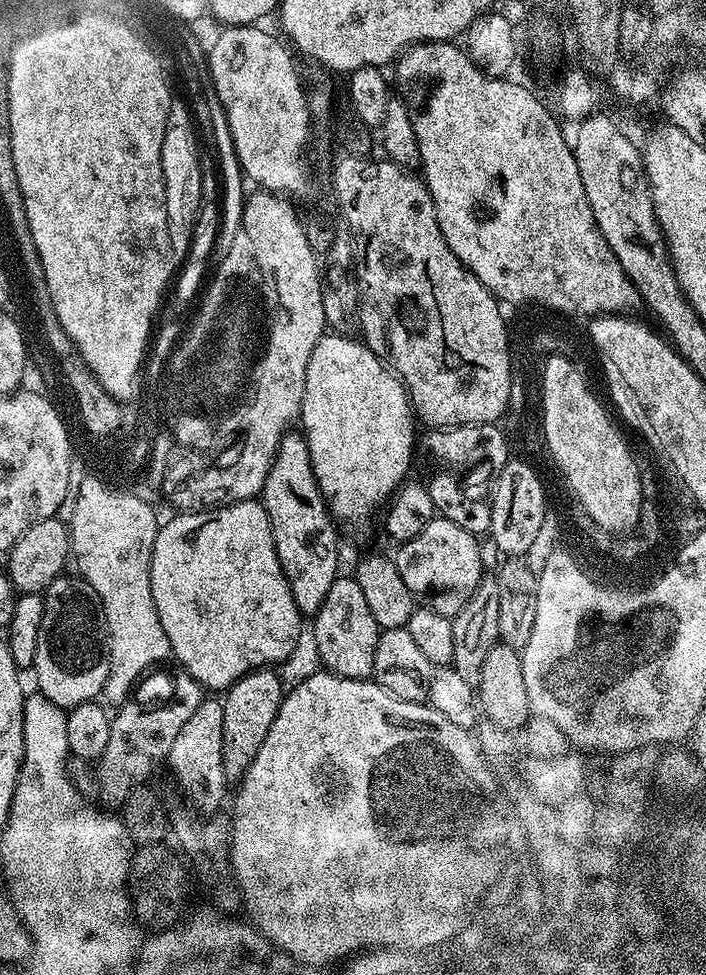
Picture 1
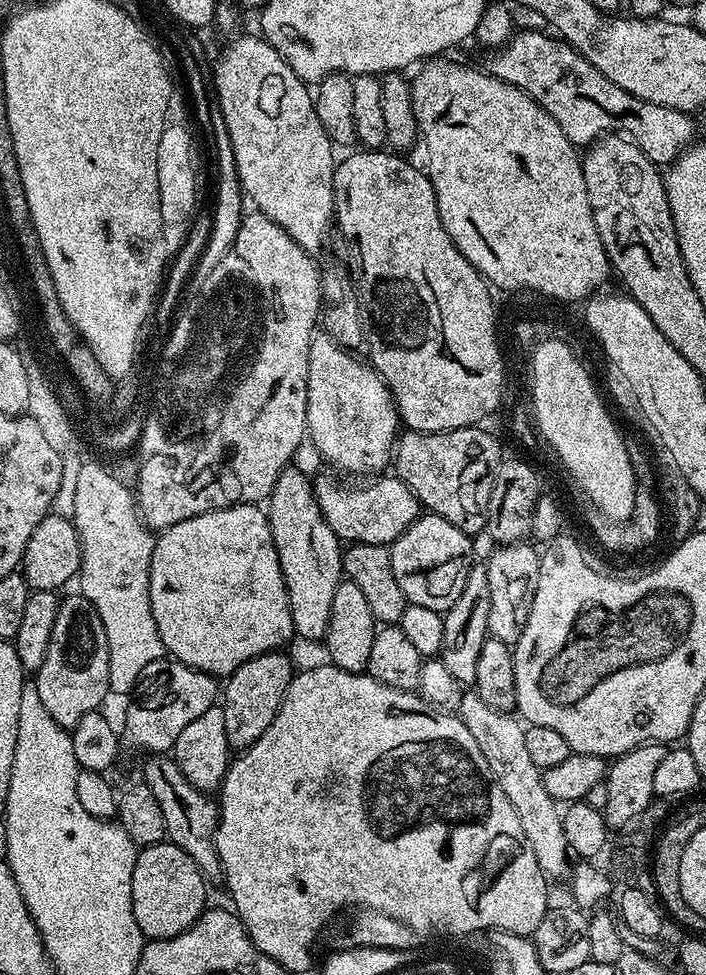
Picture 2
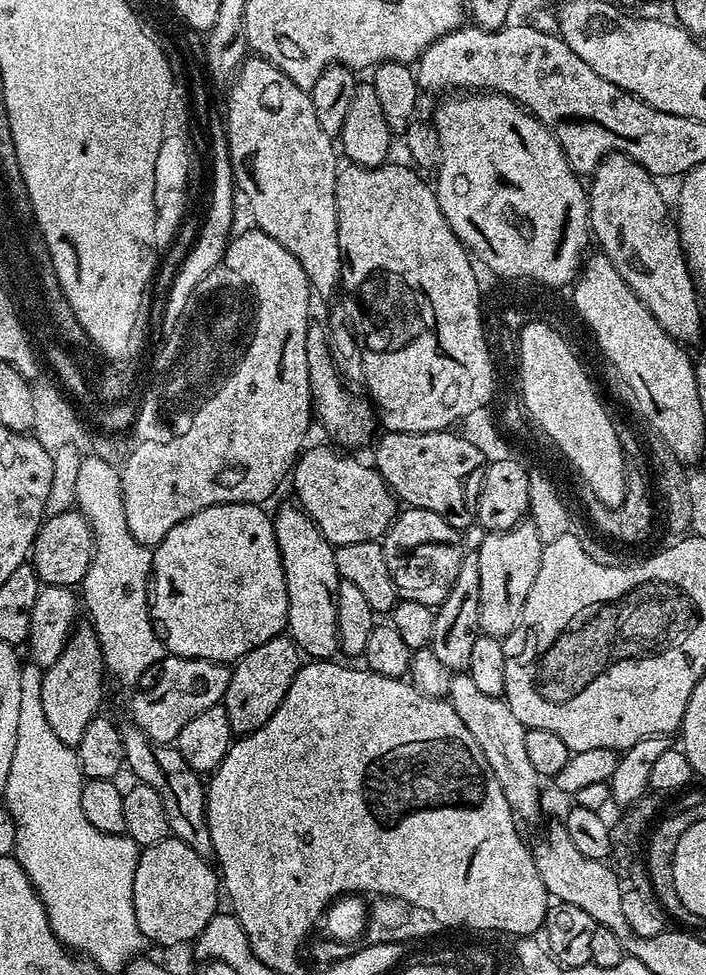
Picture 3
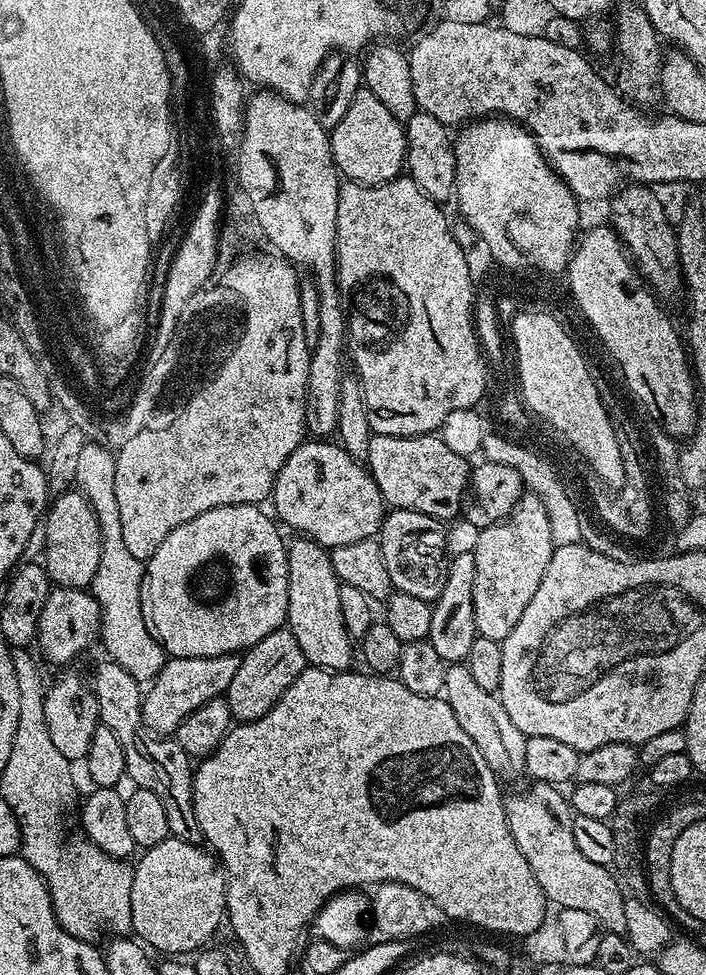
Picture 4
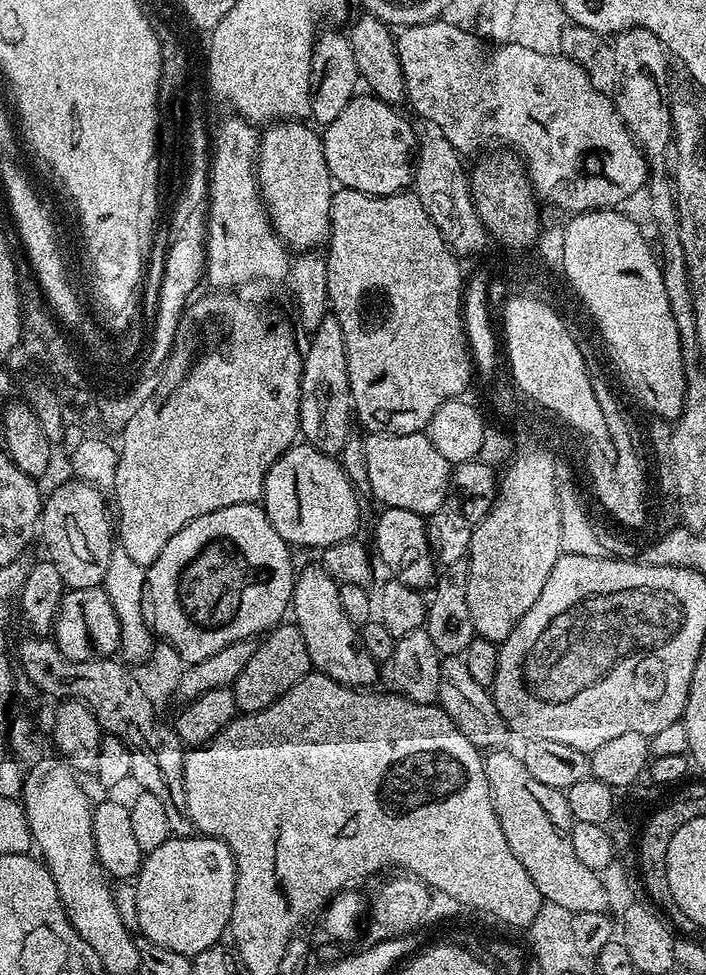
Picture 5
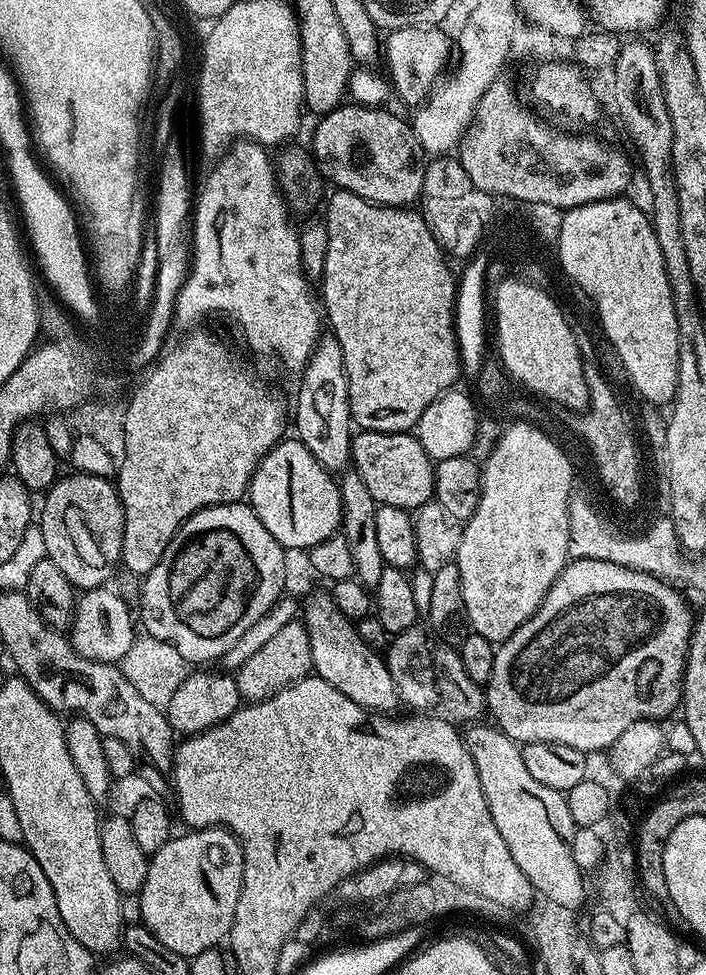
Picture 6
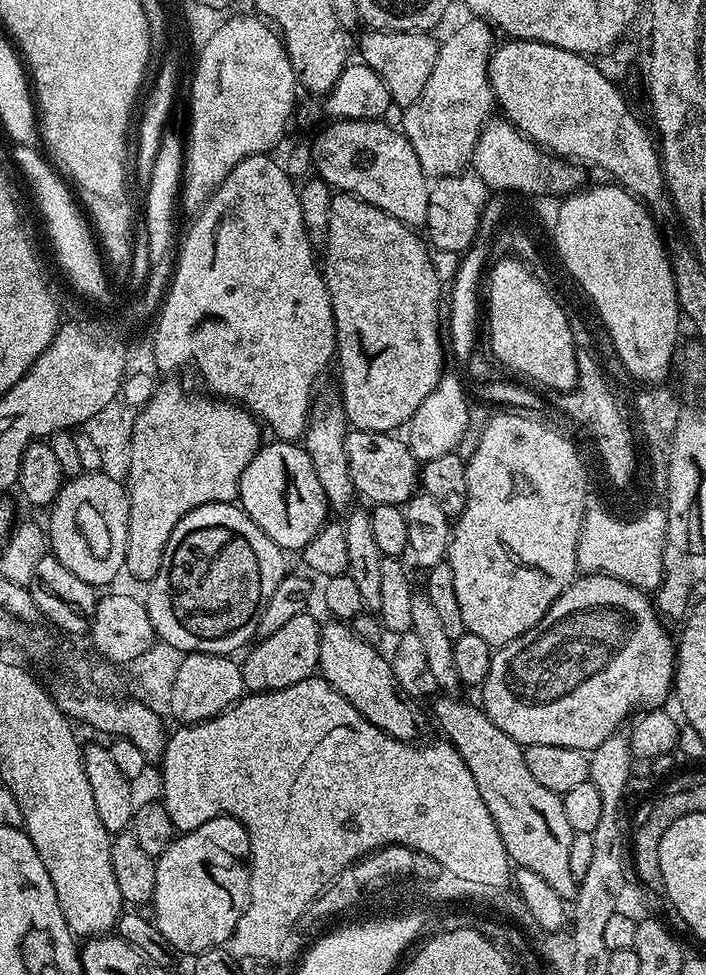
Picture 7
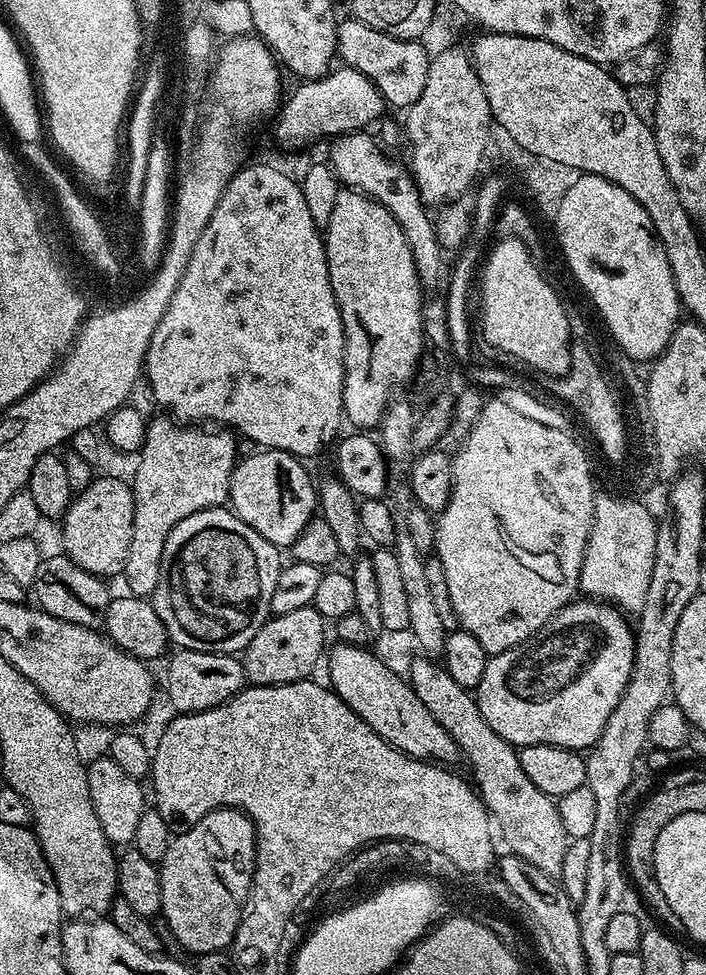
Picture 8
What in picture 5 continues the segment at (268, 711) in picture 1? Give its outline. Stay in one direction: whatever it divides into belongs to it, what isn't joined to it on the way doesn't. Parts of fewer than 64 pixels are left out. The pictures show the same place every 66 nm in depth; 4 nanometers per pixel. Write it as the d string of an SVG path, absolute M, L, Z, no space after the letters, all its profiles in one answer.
M281 622L257 643L250 662L246 662L242 674L238 674L236 681L230 685L236 707L244 714L260 712L278 698L282 698L286 690L293 688L303 676L312 671L310 654L306 650L306 638L302 638L295 623Z

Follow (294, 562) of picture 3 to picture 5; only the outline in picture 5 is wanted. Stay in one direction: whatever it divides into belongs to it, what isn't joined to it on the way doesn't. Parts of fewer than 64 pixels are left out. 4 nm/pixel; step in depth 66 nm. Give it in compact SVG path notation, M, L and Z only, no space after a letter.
M322 566L308 568L295 577L292 585L290 616L296 628L306 638L306 650L310 654L313 669L347 688L367 689L376 680L378 661L366 654L360 643L357 625L342 614L342 601L338 598L340 584Z

